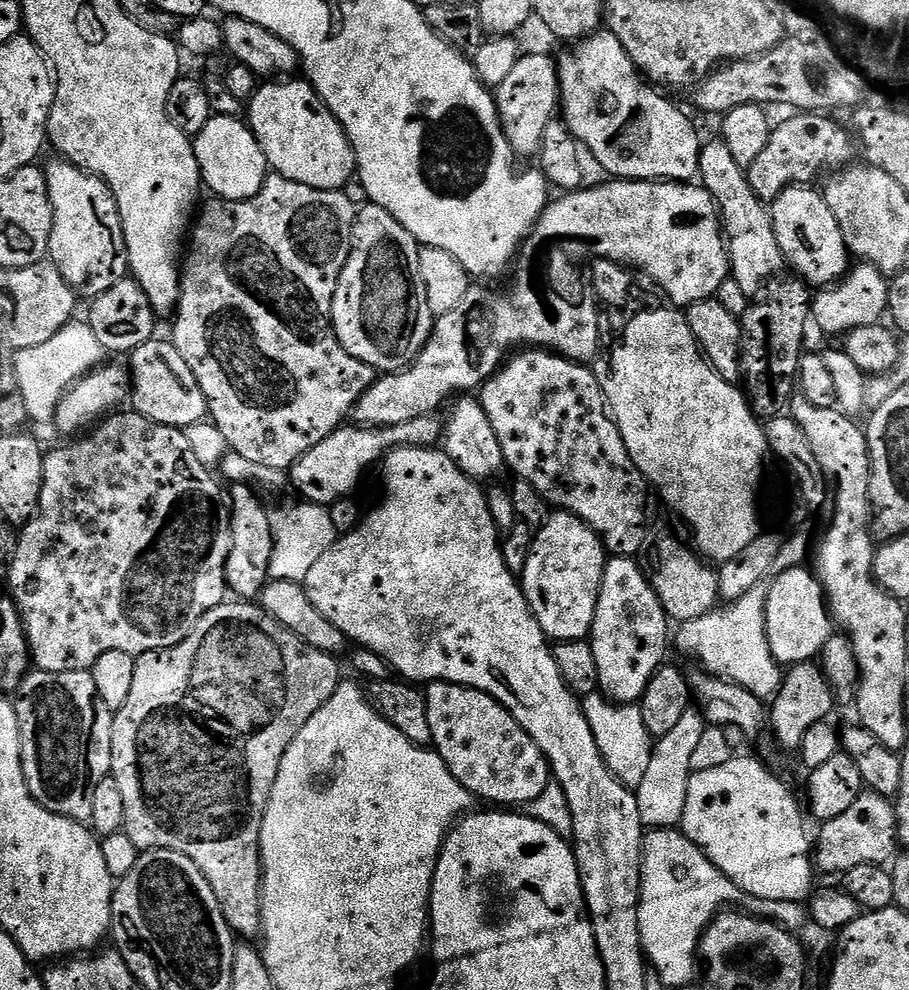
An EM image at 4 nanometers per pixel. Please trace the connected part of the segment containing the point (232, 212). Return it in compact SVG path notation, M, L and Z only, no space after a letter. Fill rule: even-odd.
M272 174L269 175L258 194L249 200L226 201L212 198L205 208L203 205L199 209L195 217L194 227L191 229L190 239L186 244L186 255L182 260L180 300L176 303L174 319L171 321L173 324L170 339L178 350L178 354L182 354L186 366L190 366L194 378L198 378L202 386L202 394L208 403L208 416L216 423L221 438L229 444L227 447L231 451L242 455L247 461L258 462L259 465L271 468L291 469L292 465L298 462L298 458L306 454L306 450L318 446L322 438L336 431L345 423L346 418L351 417L357 398L366 394L368 387L378 379L375 368L354 358L340 345L332 325L334 294L338 286L338 278L346 266L352 249L352 231L356 225L358 211L357 205L352 205L348 194L344 190L323 192L317 188L287 180L285 176Z

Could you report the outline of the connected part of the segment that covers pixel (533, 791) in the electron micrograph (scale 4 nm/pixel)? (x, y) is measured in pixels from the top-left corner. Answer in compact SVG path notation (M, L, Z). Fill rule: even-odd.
M433 680L427 685L424 692L426 698L426 716L430 718L430 732L432 734L431 747L440 755L442 762L466 786L477 801L489 800L492 806L516 806L524 804L530 806L550 783L550 765L548 759L542 754L540 747L518 726L504 707L501 706L490 694L477 688L452 684L448 680Z

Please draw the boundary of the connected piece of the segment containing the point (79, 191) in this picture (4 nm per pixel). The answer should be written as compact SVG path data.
M55 159L44 168L52 207L47 259L60 271L62 278L66 278L77 297L95 298L129 275L120 211L105 180L69 160Z

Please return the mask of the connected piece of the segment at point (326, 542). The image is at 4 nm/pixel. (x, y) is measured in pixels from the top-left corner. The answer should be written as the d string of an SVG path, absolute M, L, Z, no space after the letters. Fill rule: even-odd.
M299 503L294 506L271 507L268 511L271 536L274 538L274 552L271 554L269 570L269 577L273 580L303 583L306 576L310 574L311 567L339 539L340 533L334 526L327 505Z

